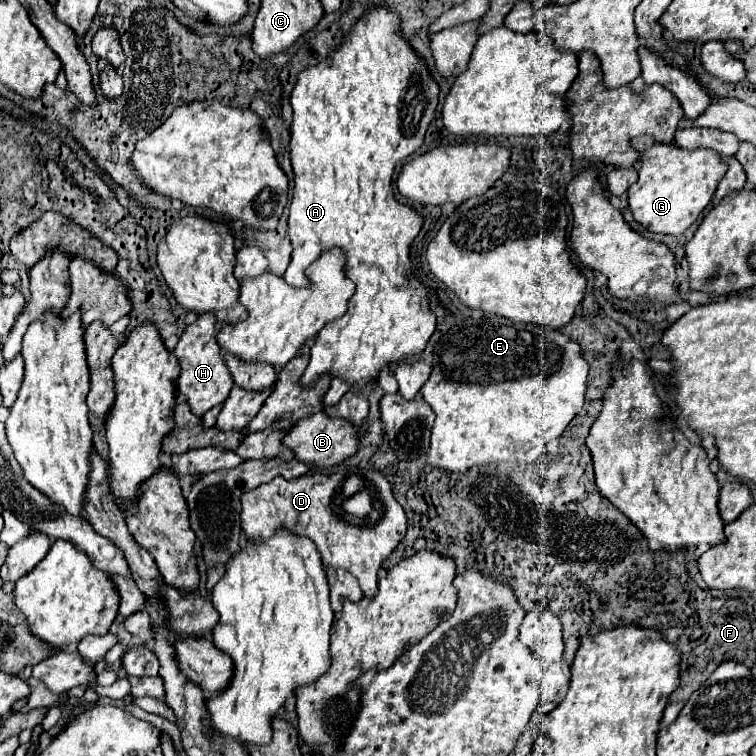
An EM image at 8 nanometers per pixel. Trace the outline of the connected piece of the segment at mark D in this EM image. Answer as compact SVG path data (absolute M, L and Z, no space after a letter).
M372 470L372 482L376 484L380 502L384 504L382 518L374 526L358 526L352 524L332 510L332 500L340 492L340 472L332 474L304 474L292 480L286 480L282 476L276 476L272 482L260 484L254 490L244 492L242 500L242 530L248 538L270 538L276 528L288 528L290 532L296 532L298 536L310 538L318 552L322 554L322 562L328 566L344 568L352 572L366 598L372 598L378 590L378 570L382 562L388 558L388 554L398 546L398 542L406 534L406 514L404 508L394 500L390 482L380 474Z

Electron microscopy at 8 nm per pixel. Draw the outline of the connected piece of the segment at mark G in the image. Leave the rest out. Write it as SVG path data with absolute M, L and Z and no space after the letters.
M662 142L642 146L640 178L628 188L628 202L634 220L650 232L680 236L710 204L716 192L716 184L724 178L726 170L728 164L722 160L722 156L706 148L690 152L678 148L676 144Z

